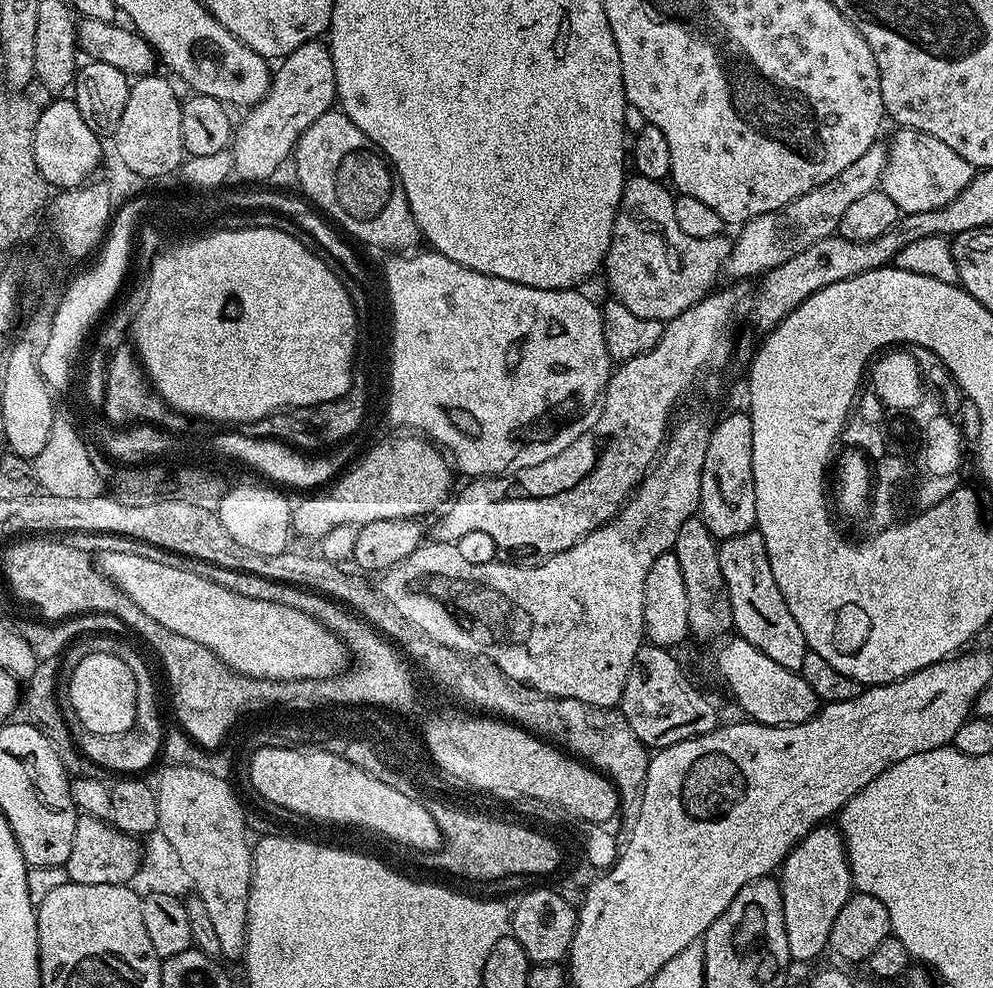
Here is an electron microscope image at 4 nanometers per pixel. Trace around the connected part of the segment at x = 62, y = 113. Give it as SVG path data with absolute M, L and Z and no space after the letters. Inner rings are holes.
M64 98L53 99L56 101L53 104L46 105L45 108L43 105L42 111L36 117L36 129L34 130L34 158L36 159L36 165L44 181L56 190L78 188L81 184L89 183L102 164L102 159L100 160L101 137L96 136L94 130L90 130L90 126L86 126L82 114L78 114L75 99L60 99Z

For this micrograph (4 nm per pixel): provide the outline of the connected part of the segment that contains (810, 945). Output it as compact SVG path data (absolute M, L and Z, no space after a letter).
M817 826L807 832L778 869L786 946L790 946L790 954L796 962L803 956L820 956L826 952L830 926L834 926L838 910L846 906L848 897L854 892L844 837L835 827L828 827L832 826Z

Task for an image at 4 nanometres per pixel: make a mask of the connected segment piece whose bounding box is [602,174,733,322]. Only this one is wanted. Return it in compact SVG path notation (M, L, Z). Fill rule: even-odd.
M629 175L624 181L622 198L618 206L618 214L612 231L610 250L602 265L603 275L608 275L608 288L611 295L630 314L638 314L638 318L667 322L673 320L682 310L694 306L701 298L713 291L720 272L725 271L728 255L733 246L727 235L721 234L714 238L690 238L690 234L678 227L674 218L674 196L659 180L651 180L645 176Z

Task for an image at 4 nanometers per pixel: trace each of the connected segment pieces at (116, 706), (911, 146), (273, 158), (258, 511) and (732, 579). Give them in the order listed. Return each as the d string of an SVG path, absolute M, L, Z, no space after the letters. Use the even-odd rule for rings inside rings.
M89 651L89 656L84 656L72 668L72 677L68 680L68 705L67 707L76 716L83 726L84 731L94 734L126 734L136 721L136 675L114 654Z
M897 127L892 140L887 141L888 161L880 179L879 191L885 192L898 206L901 213L925 212L946 206L972 180L974 169L966 158L961 158L946 146L938 142L931 134L922 134L922 130Z
M323 39L311 40L298 50L294 50L289 56L279 61L278 67L272 72L272 84L268 87L268 95L261 98L257 104L247 109L244 121L239 121L234 135L230 141L232 154L232 167L235 175L241 176L244 182L264 182L268 180L280 168L284 159L293 155L296 139L306 131L322 114L333 111L337 103L336 85L338 78L334 74L334 62L332 61L332 50Z
M240 484L237 488L229 487L222 498L218 511L222 526L241 546L254 550L254 554L282 554L289 551L288 539L293 539L293 505L283 496L283 491L275 487L263 488L260 484Z
M753 530L719 541L718 562L722 566L722 578L726 578L730 594L735 635L750 642L750 646L766 654L766 658L778 662L778 666L799 672L810 649L798 622L794 622L794 614L790 614L790 606L786 606L786 598L782 598L778 590L778 582L774 582L774 570L770 570L766 542L762 542L760 531Z

